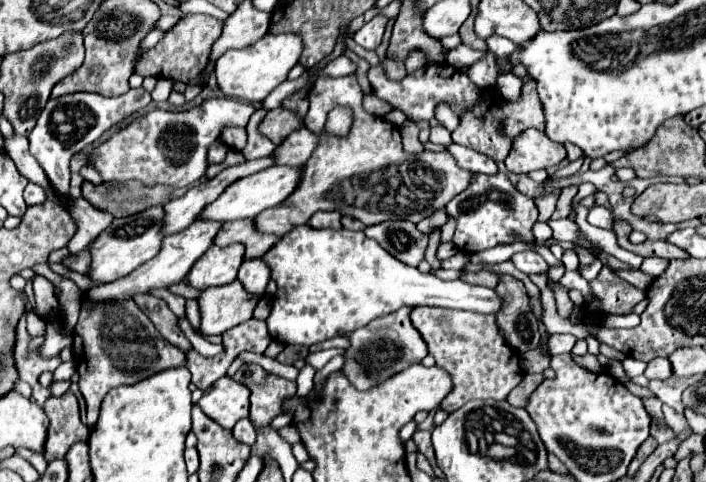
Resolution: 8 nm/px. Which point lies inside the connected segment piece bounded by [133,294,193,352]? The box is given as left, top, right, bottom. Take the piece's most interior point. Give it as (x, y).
(165, 321)

